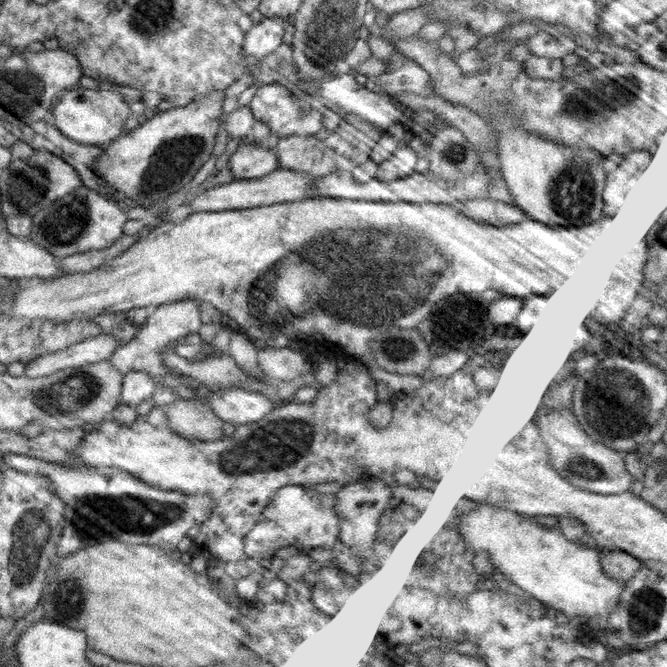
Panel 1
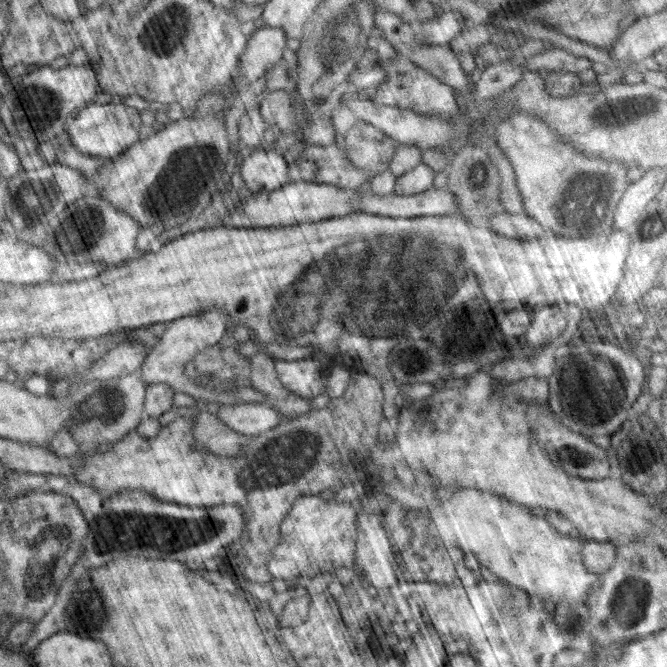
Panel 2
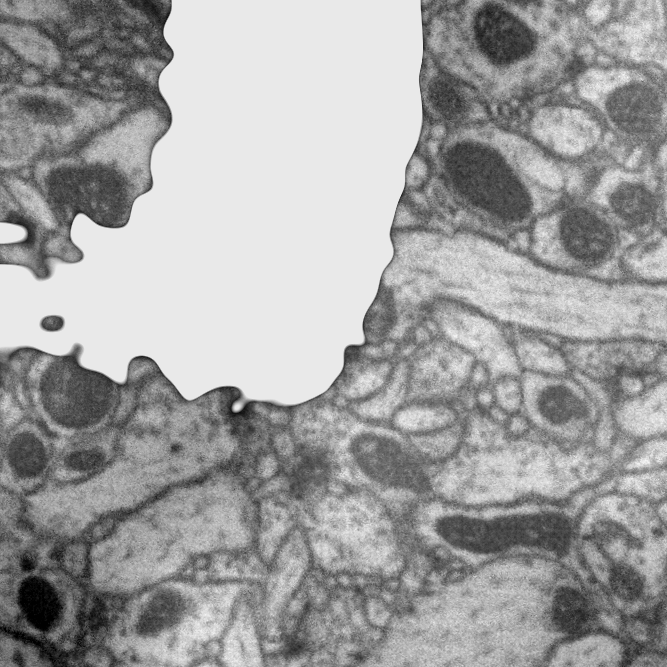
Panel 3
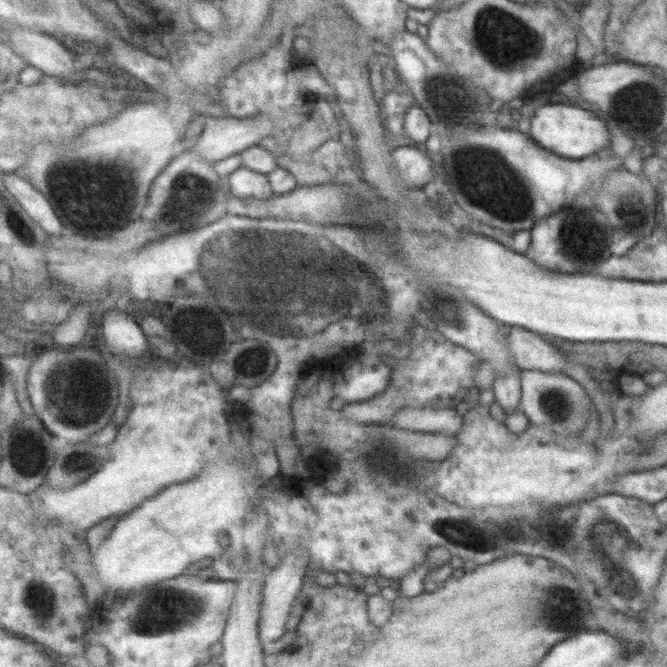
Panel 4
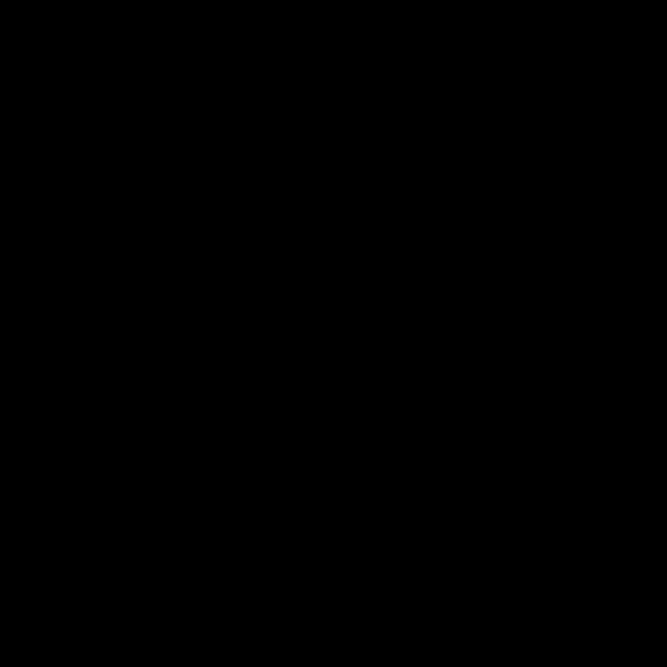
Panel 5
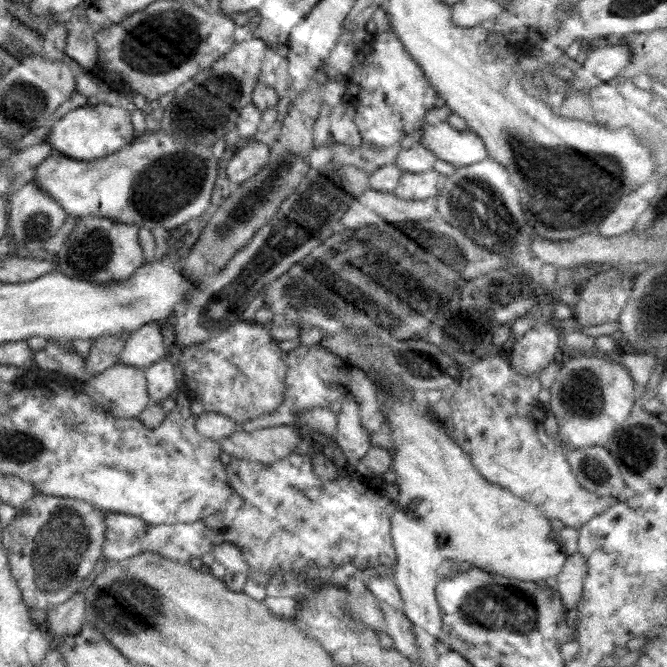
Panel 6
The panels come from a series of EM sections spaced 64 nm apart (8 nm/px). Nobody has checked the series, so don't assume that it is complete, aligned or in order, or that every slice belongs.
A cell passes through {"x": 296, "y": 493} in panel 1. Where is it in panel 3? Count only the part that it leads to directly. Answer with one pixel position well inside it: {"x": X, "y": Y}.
{"x": 356, "y": 534}

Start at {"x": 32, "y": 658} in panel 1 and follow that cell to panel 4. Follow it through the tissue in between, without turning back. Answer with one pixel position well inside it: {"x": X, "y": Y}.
{"x": 575, "y": 666}

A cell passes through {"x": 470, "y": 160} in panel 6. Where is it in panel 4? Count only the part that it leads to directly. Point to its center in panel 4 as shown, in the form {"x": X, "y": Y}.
{"x": 223, "y": 137}

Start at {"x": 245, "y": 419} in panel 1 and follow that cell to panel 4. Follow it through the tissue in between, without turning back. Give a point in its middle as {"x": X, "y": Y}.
{"x": 424, "y": 420}

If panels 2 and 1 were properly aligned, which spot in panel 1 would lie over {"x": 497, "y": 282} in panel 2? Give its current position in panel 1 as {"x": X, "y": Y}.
{"x": 484, "y": 272}

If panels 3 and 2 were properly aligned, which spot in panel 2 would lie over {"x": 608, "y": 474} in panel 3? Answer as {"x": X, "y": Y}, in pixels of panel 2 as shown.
{"x": 58, "y": 474}

